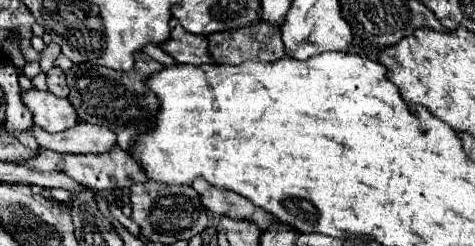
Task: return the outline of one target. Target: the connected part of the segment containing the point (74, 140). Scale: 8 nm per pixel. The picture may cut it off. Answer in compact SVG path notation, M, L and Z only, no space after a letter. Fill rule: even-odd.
M77 123L73 129L61 133L45 133L31 129L39 147L59 153L107 153L115 145L115 133L89 123Z

